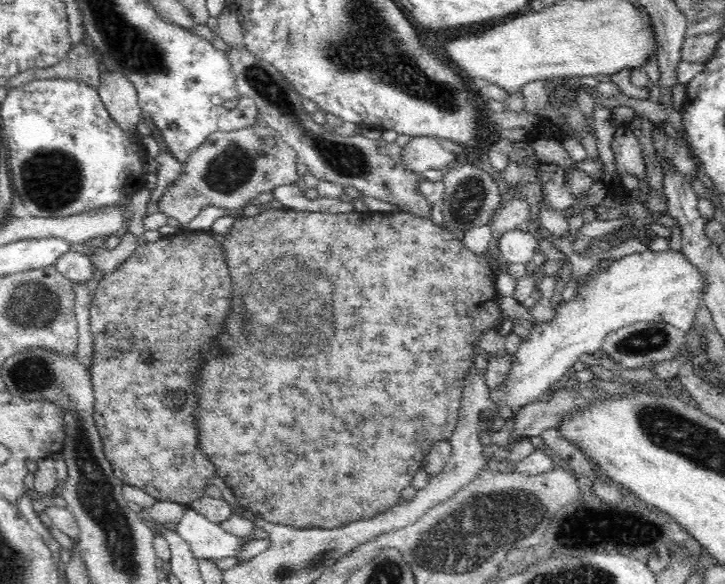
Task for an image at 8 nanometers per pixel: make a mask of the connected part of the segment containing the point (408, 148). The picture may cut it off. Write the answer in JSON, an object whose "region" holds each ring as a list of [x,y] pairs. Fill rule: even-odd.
{"region":[[[412,136],[402,148],[402,159],[408,171],[423,173],[430,169],[442,171],[460,157],[442,147],[435,137]]]}

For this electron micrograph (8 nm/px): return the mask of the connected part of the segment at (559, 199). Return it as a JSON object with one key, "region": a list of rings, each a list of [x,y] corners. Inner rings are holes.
{"region":[[[540,163],[539,168],[541,180],[543,181],[541,194],[544,202],[552,210],[562,213],[563,210],[582,201],[582,198],[574,198],[572,193],[566,188],[564,183],[566,168],[564,166],[554,163]]]}

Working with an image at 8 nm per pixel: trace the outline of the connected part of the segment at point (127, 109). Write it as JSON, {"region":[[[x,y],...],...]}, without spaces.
{"region":[[[104,72],[100,77],[99,95],[110,117],[118,123],[118,127],[128,131],[130,137],[139,135],[136,131],[136,124],[142,119],[142,110],[139,106],[139,100],[134,83],[126,79],[126,76],[120,73]]]}

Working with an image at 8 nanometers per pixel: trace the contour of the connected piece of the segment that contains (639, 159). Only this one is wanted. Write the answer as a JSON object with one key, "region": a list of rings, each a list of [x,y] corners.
{"region":[[[627,127],[617,128],[611,141],[614,166],[620,176],[632,174],[638,179],[646,174],[642,146],[638,138]]]}

